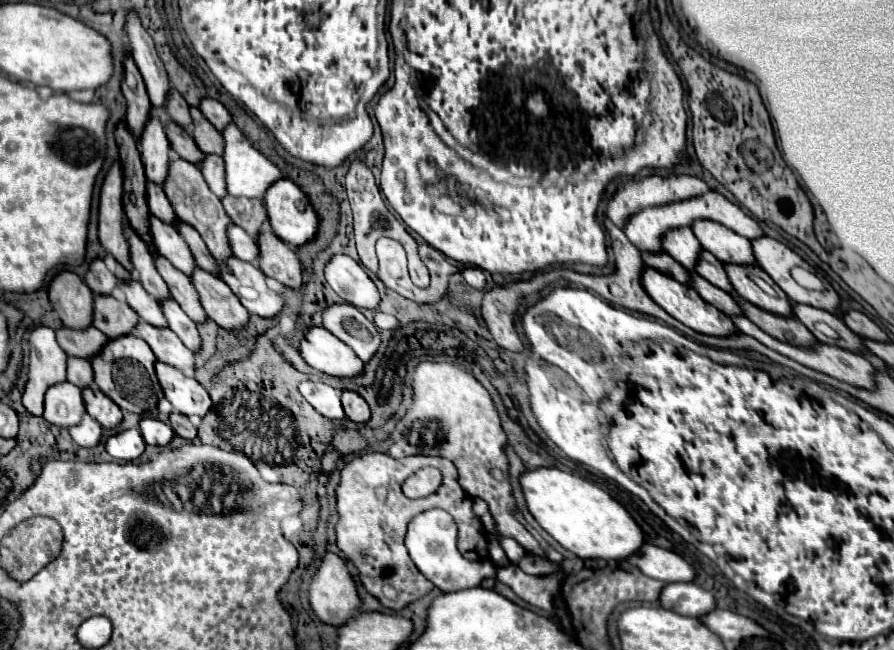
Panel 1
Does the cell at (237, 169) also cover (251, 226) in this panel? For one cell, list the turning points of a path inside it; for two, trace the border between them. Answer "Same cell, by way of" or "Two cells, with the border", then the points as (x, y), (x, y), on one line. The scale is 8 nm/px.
Two cells, with the border (227, 194), (233, 195), (234, 197), (249, 197), (261, 199)

